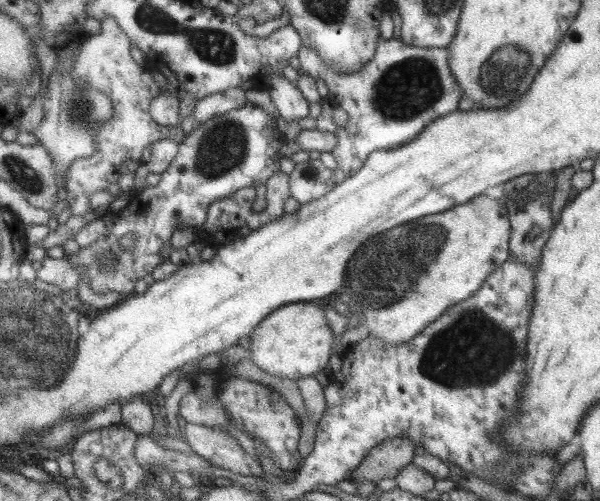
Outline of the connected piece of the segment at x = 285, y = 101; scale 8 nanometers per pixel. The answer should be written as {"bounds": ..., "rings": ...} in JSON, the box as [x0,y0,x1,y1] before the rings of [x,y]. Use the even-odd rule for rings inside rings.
{"bounds":[267,74,307,122],"rings":[[[269,74],[267,94],[270,95],[277,116],[287,122],[307,116],[307,100],[301,96],[299,89],[289,83],[282,74]]]}

